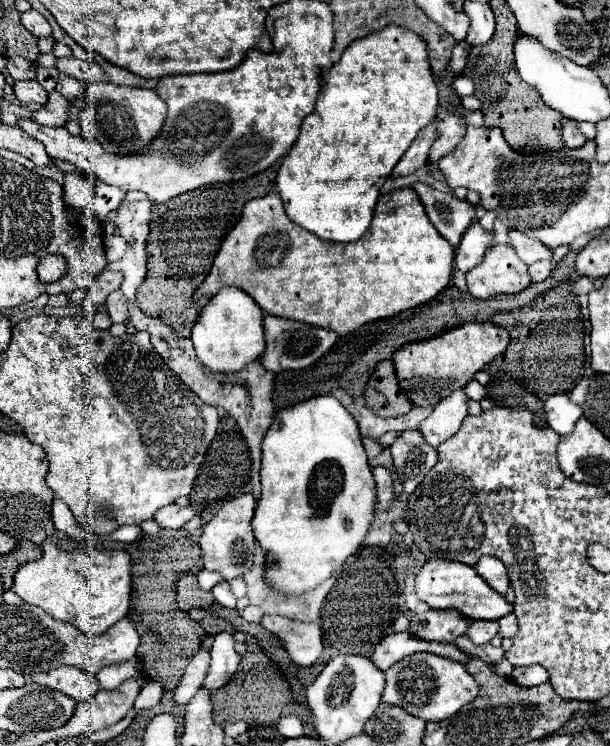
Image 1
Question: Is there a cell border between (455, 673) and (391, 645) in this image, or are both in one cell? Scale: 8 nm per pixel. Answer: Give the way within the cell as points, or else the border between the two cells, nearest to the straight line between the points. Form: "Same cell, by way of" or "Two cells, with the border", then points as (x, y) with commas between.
Two cells, with the border (384, 671), (400, 662), (402, 658), (418, 652), (437, 654), (465, 665)

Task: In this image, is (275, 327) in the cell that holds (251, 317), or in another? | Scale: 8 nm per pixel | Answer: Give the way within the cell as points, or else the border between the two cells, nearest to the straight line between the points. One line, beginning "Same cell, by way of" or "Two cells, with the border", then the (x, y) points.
Two cells, with the border (259, 361), (259, 359), (261, 359), (262, 352), (264, 352), (264, 349), (266, 347), (263, 327), (264, 314)

